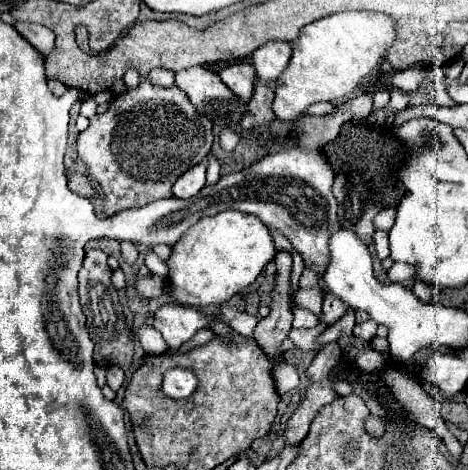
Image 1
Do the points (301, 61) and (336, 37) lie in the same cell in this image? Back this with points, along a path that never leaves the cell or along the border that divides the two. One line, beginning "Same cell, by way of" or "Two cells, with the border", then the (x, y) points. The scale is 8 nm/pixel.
Same cell, by way of (317, 46)

